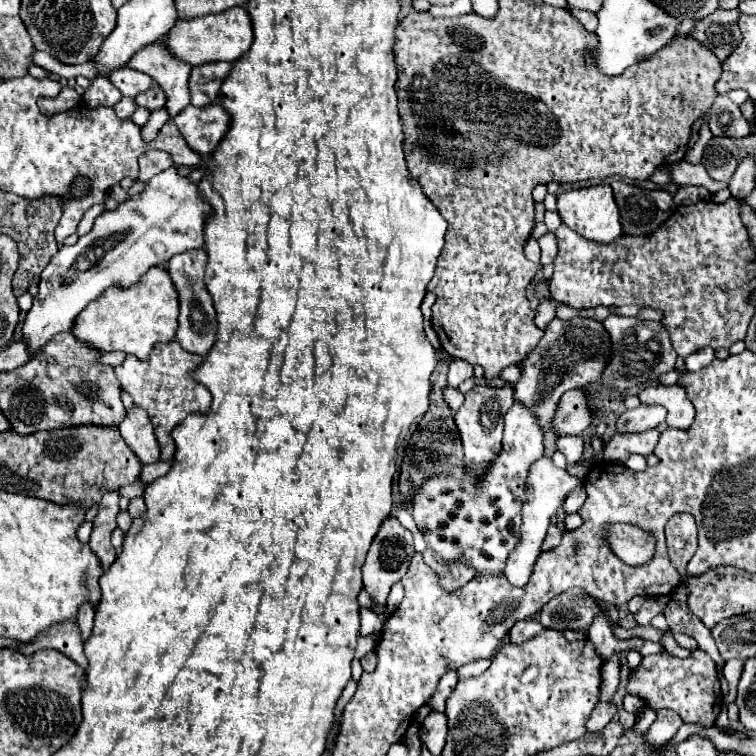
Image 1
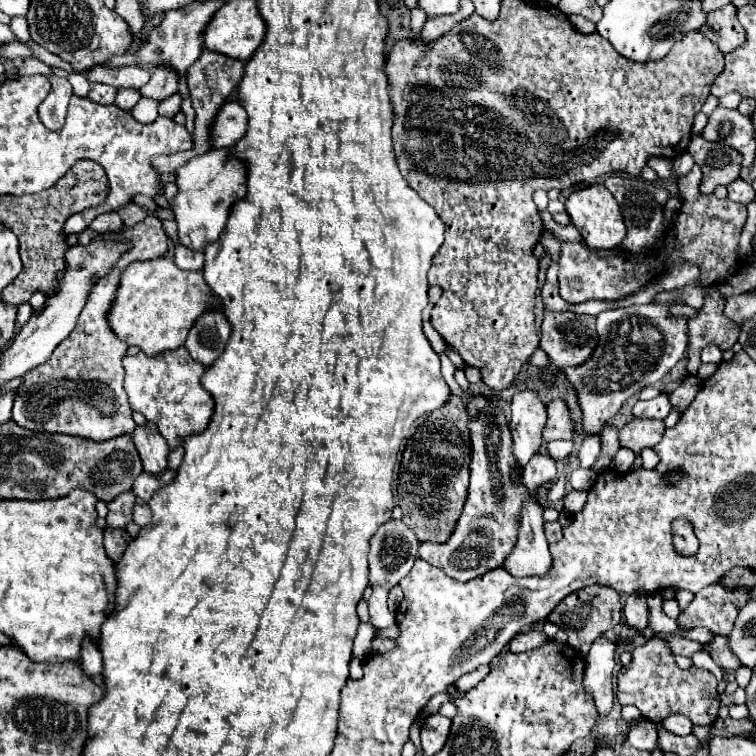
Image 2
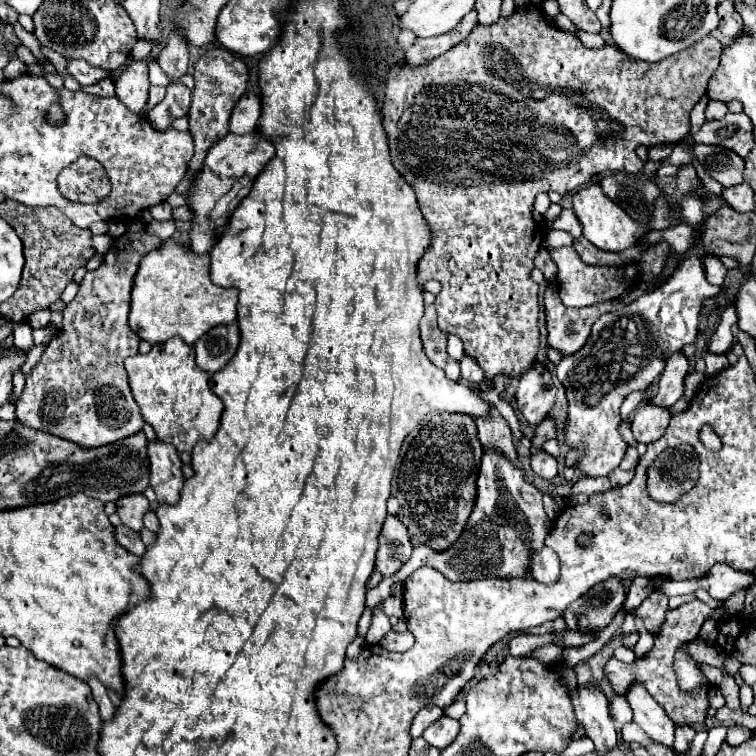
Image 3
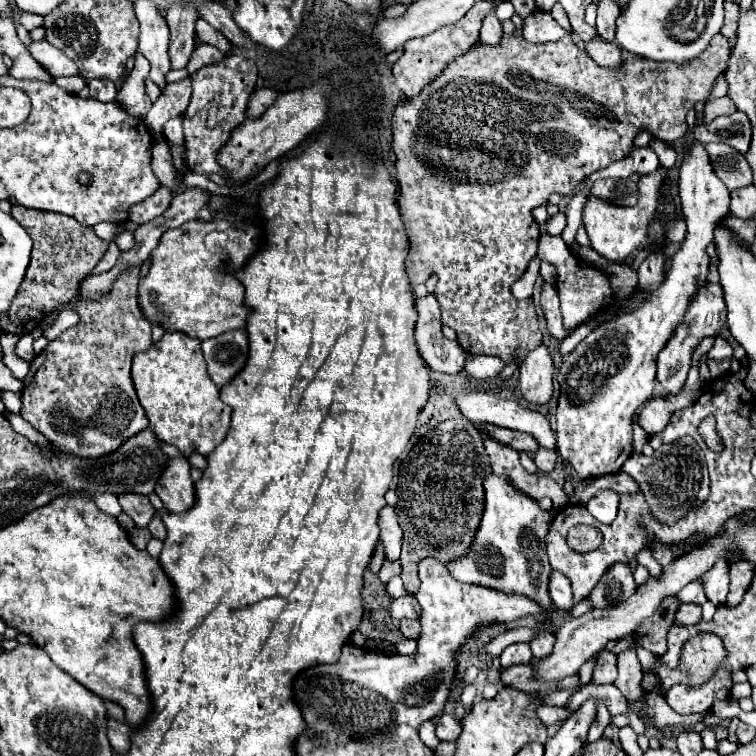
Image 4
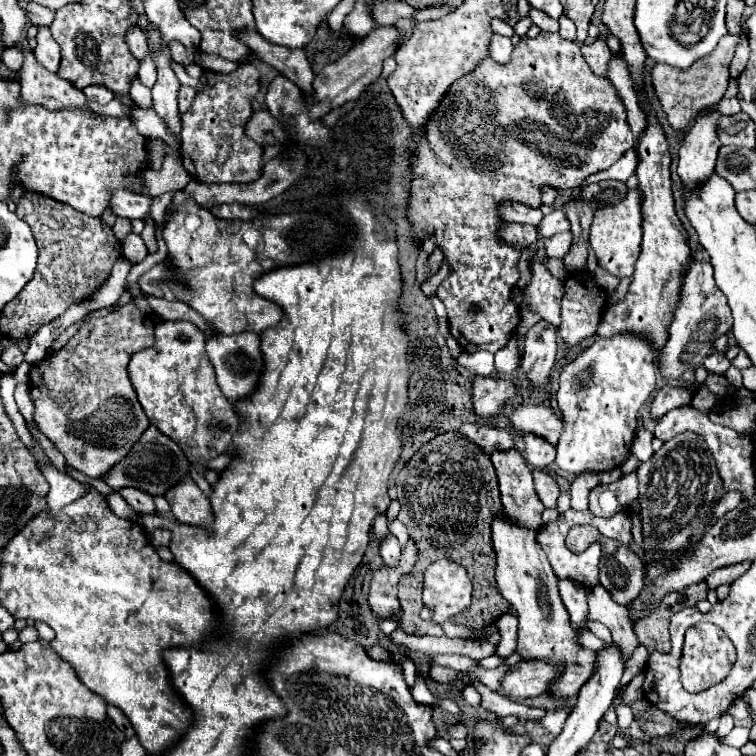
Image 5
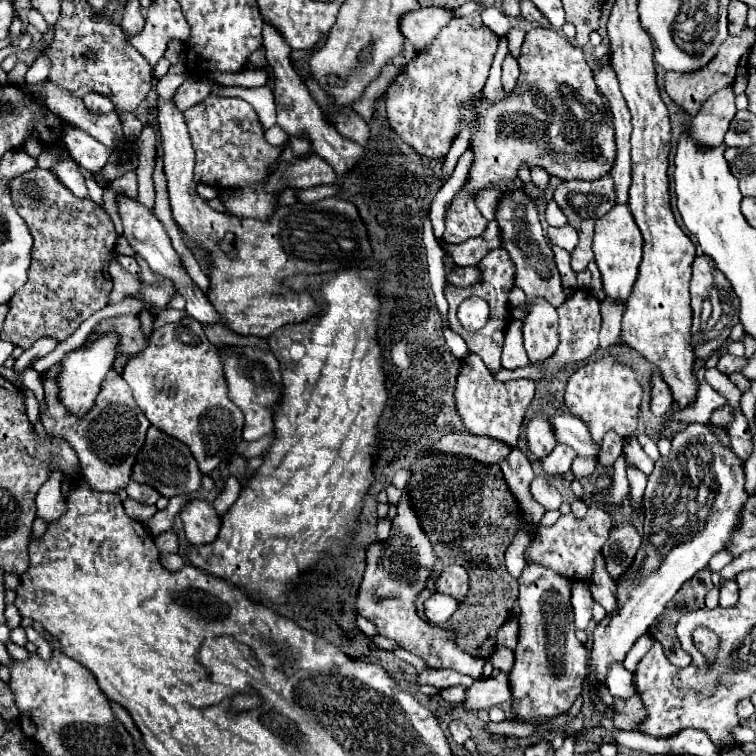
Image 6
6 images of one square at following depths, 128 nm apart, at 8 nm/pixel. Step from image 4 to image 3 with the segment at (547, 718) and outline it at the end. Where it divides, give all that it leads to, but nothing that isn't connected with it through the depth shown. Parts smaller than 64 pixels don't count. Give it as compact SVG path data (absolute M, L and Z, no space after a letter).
M578 686L570 694L576 720L586 730L586 734L592 738L596 752L608 752L608 748L614 748L618 744L616 738L616 726L608 714L608 700L604 692L594 686Z

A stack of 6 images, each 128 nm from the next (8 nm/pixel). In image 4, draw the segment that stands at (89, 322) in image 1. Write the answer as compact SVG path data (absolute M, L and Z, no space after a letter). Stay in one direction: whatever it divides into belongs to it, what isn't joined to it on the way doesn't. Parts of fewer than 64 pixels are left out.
M190 220L180 228L168 230L162 234L160 244L152 252L152 266L148 276L138 284L138 302L142 312L146 314L148 306L158 306L160 316L156 316L166 330L182 330L188 336L208 340L224 334L226 330L246 328L246 318L252 312L244 304L244 286L236 278L236 272L244 268L244 264L264 246L264 230L258 224L250 224L246 228L236 228L228 220L212 220L200 222Z

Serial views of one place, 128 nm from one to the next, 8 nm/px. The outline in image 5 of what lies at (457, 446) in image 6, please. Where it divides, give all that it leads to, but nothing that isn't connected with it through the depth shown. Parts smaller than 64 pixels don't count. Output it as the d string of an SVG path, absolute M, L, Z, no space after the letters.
M462 424L460 432L464 432L464 436L468 436L468 440L478 444L478 448L484 448L484 452L488 452L488 456L492 452L502 452L502 450L514 448L512 436L500 428L494 428L494 426Z

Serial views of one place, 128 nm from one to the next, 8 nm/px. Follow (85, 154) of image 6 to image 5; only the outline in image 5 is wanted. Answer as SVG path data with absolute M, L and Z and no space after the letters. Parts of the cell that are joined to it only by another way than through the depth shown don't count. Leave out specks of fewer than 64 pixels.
M118 188L118 190L110 190L110 208L114 210L114 214L124 216L124 218L144 218L150 210L152 198L148 196L136 196L136 192L128 190L128 188Z

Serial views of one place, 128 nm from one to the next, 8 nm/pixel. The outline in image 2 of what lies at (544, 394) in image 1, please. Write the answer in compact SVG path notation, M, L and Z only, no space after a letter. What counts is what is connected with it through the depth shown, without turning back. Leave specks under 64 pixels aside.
M544 312L542 322L542 338L540 346L548 352L552 364L548 366L550 374L560 372L564 366L578 366L588 360L598 344L598 334L594 326L594 318L588 314L574 314L574 312Z

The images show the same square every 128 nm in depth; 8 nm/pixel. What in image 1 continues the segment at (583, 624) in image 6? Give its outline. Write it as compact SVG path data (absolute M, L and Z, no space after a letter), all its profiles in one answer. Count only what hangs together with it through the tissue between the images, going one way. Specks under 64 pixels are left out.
M542 456L540 460L536 460L530 470L528 470L528 480L526 480L526 500L522 506L522 530L520 530L520 540L516 544L516 548L512 550L512 556L508 556L506 560L506 568L504 574L508 578L508 582L512 586L524 586L530 576L532 576L532 568L536 564L536 560L542 554L542 544L546 538L546 528L550 524L550 516L554 516L562 500L566 498L566 494L576 488L582 486L584 481L576 476L572 476L566 470L558 470L554 466L554 462L546 456Z

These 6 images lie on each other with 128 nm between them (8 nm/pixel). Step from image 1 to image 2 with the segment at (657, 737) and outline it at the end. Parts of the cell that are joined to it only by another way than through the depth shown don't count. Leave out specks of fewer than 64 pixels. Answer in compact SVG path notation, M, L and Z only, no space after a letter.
M674 714L674 716L668 716L664 722L664 728L672 734L678 734L678 736L688 736L692 732L692 722L682 716L682 714Z

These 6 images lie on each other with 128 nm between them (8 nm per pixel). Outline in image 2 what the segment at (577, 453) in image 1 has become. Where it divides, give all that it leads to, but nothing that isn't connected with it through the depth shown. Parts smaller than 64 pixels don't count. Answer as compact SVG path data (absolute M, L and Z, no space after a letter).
M554 440L547 445L548 454L554 460L562 460L573 451L573 442L570 440Z

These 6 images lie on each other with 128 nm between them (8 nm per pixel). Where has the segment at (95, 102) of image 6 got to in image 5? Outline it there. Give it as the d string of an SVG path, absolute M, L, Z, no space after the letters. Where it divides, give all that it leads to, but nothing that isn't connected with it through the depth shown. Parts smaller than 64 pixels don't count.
M96 84L96 86L88 86L88 88L84 88L82 90L84 94L86 94L86 98L88 100L92 100L92 102L98 102L98 104L108 104L112 98L114 98L114 92L112 90L108 90L108 88L104 88L102 84Z

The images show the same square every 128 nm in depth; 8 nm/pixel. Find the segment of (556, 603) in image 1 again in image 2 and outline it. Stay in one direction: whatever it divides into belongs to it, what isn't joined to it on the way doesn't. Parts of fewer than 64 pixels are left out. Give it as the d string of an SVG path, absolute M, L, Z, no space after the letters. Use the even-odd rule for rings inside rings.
M582 588L578 592L572 592L572 596L564 598L548 616L550 622L558 624L568 634L568 646L576 648L582 656L588 654L592 640L596 640L602 632L612 630L622 618L622 606L620 596L612 592L612 588ZM676 636L676 638L670 638L670 648L672 648L672 652L674 654L680 654L680 656L692 656L692 654L696 654L696 652L704 652L704 644L700 644L700 642L696 642L696 640L688 640L688 638L680 638L680 636Z

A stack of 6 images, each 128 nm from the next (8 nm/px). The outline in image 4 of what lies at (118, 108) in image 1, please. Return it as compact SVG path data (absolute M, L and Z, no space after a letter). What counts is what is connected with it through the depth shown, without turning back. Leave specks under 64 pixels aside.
M140 52L134 54L134 70L132 74L128 74L128 78L124 78L120 92L116 96L116 102L130 114L136 118L144 118L148 114L148 110L152 108L152 100L148 100L148 96L144 94L144 80L148 78L150 72L150 64L144 56L140 56Z

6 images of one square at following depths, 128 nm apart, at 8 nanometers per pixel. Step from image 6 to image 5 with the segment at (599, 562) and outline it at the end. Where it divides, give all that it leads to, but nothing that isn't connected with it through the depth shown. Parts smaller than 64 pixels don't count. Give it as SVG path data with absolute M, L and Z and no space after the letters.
M598 584L596 588L588 588L588 620L598 620L612 632L614 642L622 648L624 660L636 650L638 640L632 630L632 622L628 620L628 608L614 602L612 594Z

